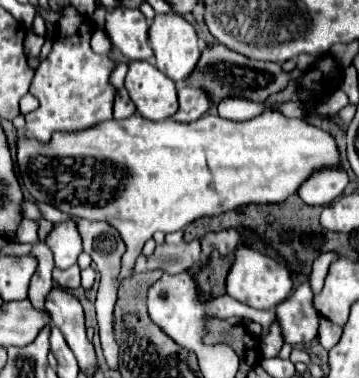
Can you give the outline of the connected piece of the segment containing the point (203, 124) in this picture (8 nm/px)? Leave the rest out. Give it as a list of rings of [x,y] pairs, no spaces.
[[[265,110],[259,116],[233,122],[219,116],[203,116],[195,122],[147,120],[137,112],[125,120],[107,120],[95,128],[61,134],[55,132],[51,144],[19,134],[17,164],[23,186],[37,202],[47,202],[71,216],[101,220],[111,224],[125,242],[119,282],[133,274],[143,244],[157,232],[177,232],[201,216],[217,216],[243,204],[283,202],[321,168],[341,166],[341,152],[335,138],[309,124],[305,118],[287,118],[277,110]]]

